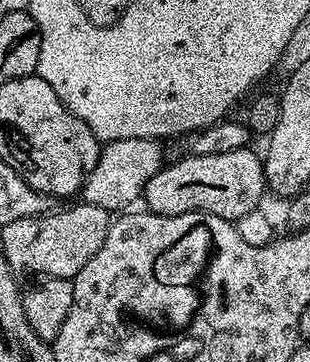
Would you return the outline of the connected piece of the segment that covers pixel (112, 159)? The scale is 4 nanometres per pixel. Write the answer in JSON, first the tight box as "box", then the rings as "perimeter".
{"box":[84,138,167,212],"perimeter":[[[128,138],[108,143],[85,181],[84,201],[110,212],[121,212],[132,207],[129,205],[144,195],[147,180],[151,180],[151,176],[166,165],[167,157],[161,151],[161,146],[162,143],[156,138]]]}

